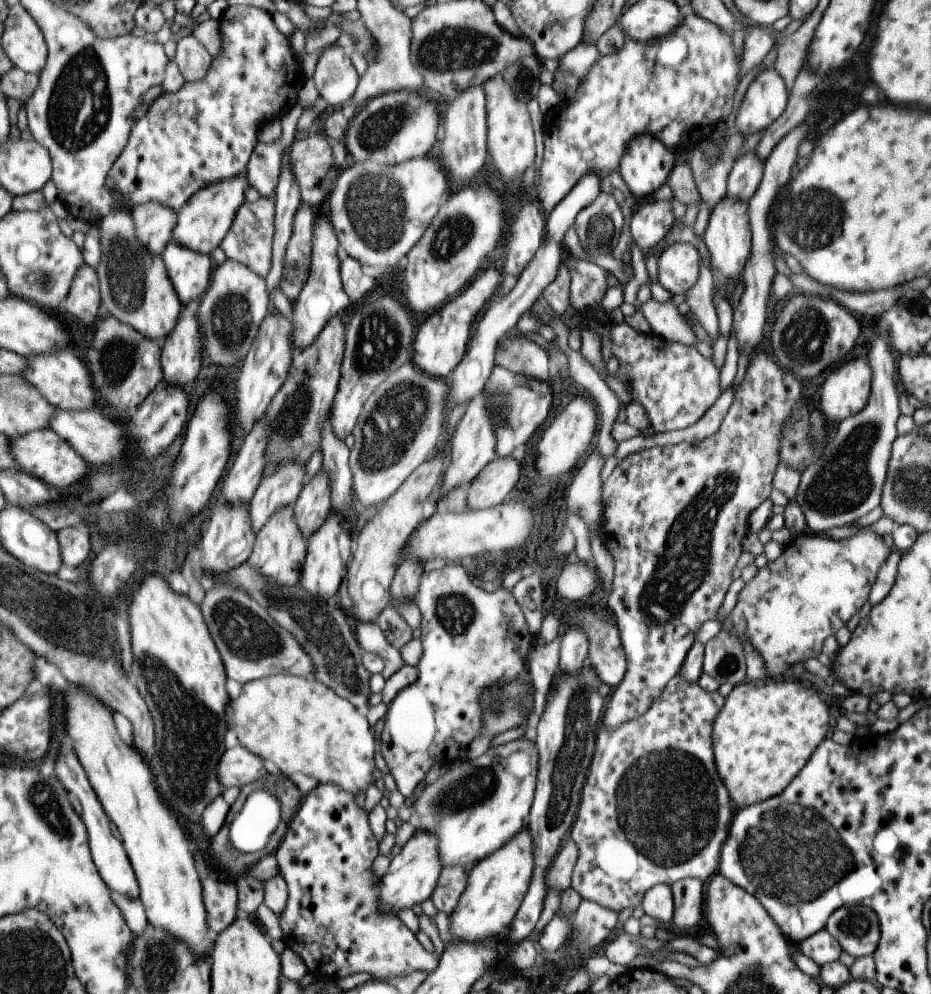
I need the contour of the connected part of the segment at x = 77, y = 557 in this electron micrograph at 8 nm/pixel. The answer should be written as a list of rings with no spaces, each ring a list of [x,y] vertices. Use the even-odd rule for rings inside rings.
[[[65,527],[56,532],[58,549],[63,566],[77,567],[89,554],[89,535],[75,527]]]

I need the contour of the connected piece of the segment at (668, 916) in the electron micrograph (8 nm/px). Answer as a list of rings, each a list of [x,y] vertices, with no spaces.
[[[659,883],[645,891],[640,902],[644,920],[658,926],[672,920],[673,899],[669,885]]]

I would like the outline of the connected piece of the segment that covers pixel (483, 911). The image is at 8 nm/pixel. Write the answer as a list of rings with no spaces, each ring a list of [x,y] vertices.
[[[521,829],[503,846],[477,861],[450,916],[450,941],[481,942],[505,934],[517,912],[534,869],[534,846],[527,829]]]

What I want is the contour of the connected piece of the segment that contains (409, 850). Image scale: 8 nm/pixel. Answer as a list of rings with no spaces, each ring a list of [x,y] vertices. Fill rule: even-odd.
[[[415,829],[411,837],[402,845],[399,854],[392,857],[385,874],[379,878],[377,894],[380,911],[396,916],[400,908],[411,908],[413,904],[419,904],[430,898],[441,869],[438,838],[433,833]]]

